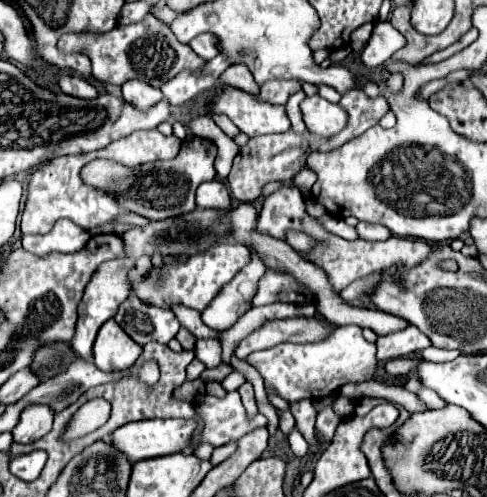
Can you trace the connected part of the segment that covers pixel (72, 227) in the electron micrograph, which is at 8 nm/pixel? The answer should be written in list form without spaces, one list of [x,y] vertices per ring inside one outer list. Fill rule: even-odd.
[[[60,219],[48,235],[22,235],[22,247],[38,257],[48,253],[74,253],[82,249],[90,233],[68,219]]]

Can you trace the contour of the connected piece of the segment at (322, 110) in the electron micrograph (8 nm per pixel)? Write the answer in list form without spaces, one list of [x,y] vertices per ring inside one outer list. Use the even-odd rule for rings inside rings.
[[[312,95],[302,101],[302,115],[308,131],[324,139],[338,135],[348,123],[346,109],[340,107],[338,103],[330,103],[322,99],[320,95]]]

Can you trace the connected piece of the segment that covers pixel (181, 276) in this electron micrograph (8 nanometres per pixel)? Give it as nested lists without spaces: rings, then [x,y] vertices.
[[[220,243],[214,245],[206,253],[196,253],[186,261],[170,261],[160,267],[152,267],[144,277],[136,275],[130,279],[132,293],[138,299],[146,299],[146,303],[154,303],[156,307],[172,309],[174,305],[184,305],[196,311],[204,311],[208,303],[220,293],[220,289],[230,283],[230,279],[242,271],[250,263],[250,251],[238,243]]]

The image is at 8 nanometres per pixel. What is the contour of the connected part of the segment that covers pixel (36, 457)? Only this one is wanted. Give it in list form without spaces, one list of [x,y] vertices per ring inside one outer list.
[[[32,451],[30,455],[10,457],[10,471],[22,481],[34,481],[42,473],[46,463],[46,451]]]

